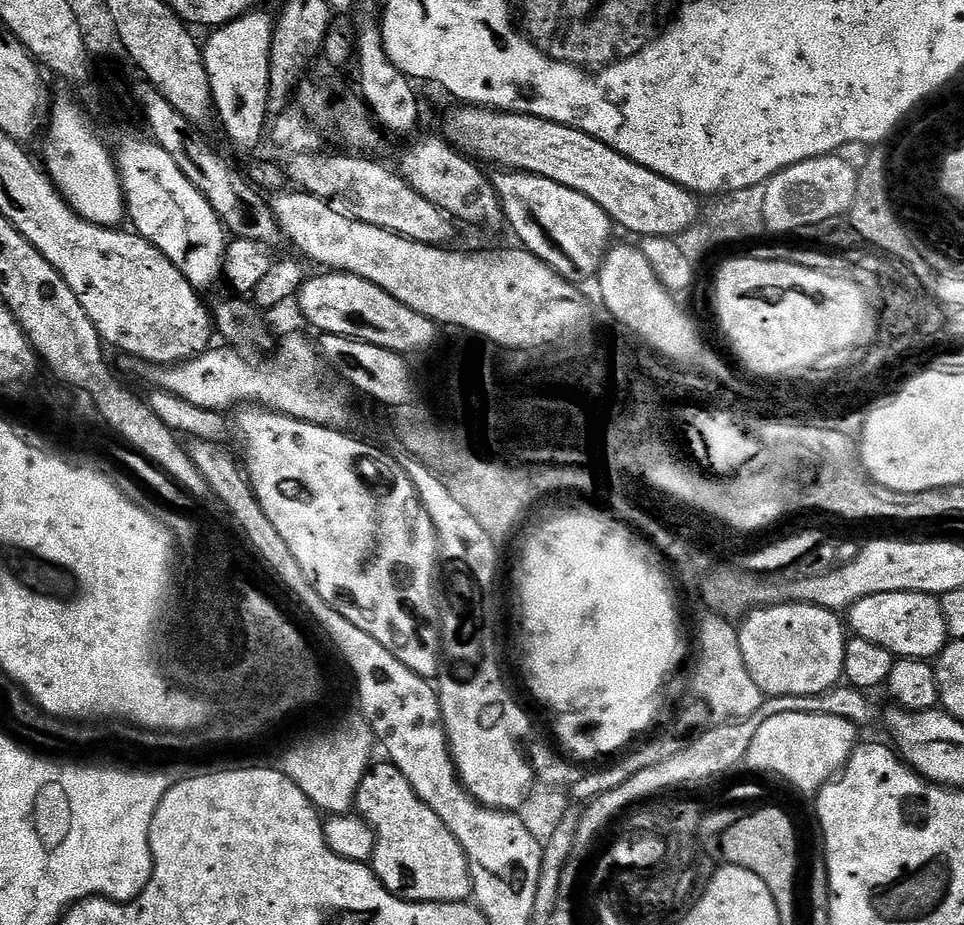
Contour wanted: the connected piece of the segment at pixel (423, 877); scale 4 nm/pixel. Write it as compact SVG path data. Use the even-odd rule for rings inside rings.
M391 762L373 763L362 778L356 795L355 811L376 833L376 845L370 859L370 867L375 872L386 891L401 900L415 900L417 904L454 904L464 902L472 896L472 875L466 854L454 838L442 818L426 806L417 796L410 782Z

